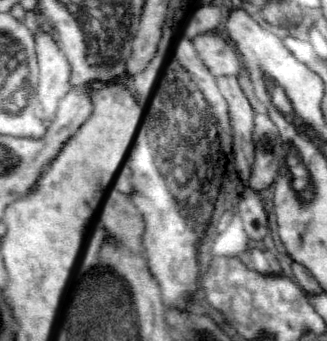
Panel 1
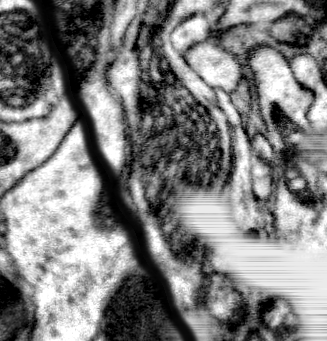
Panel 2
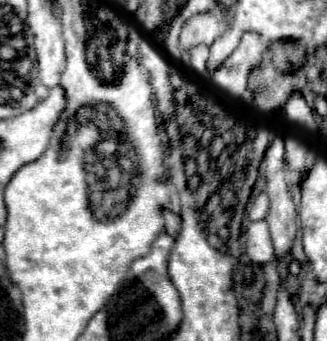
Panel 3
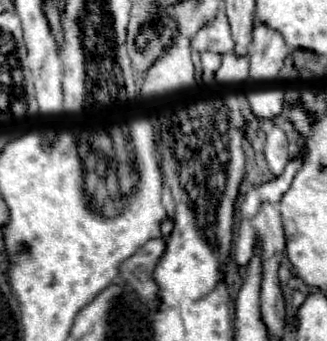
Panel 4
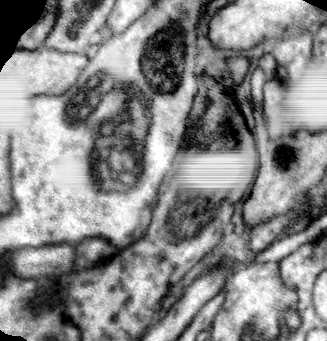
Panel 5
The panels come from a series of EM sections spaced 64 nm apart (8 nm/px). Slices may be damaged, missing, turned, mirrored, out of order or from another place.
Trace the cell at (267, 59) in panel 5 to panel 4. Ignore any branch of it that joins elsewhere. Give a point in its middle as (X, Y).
(211, 63)

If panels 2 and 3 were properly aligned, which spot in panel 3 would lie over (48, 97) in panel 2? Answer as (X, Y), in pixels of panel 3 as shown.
(35, 94)

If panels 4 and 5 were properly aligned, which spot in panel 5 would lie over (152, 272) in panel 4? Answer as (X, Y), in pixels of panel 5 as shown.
(94, 262)

